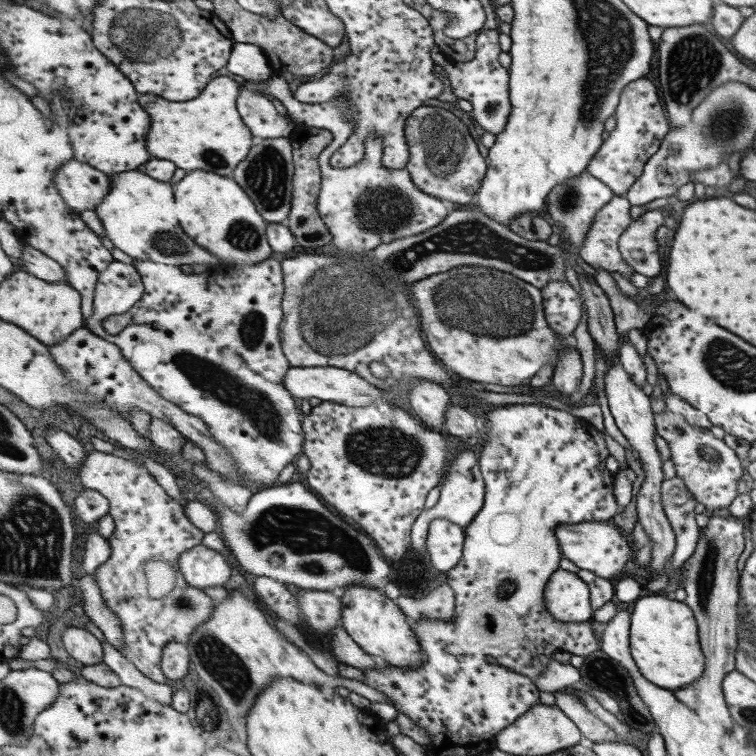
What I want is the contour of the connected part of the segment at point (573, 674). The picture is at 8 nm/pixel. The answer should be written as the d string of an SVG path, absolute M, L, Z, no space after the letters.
M555 658L549 661L547 668L534 683L545 692L554 693L561 689L570 689L581 683L581 671L570 663L557 662Z

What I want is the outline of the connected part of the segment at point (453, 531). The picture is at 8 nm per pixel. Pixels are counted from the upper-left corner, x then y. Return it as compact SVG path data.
M437 518L430 525L426 548L435 569L448 573L460 565L464 556L466 530L445 518Z

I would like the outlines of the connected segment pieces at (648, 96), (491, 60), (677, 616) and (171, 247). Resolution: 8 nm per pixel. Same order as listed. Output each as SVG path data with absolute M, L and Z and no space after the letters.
M641 78L641 82L633 82L633 86L625 86L625 94L621 94L621 106L617 106L617 118L614 121L614 127L592 158L587 172L605 183L613 194L623 196L643 172L649 158L670 129L670 124L655 86L645 78Z
M499 30L482 31L477 38L477 52L474 60L469 62L449 62L437 46L431 48L431 58L440 66L449 79L453 95L472 105L472 114L478 124L487 132L497 136L504 132L512 111L510 72L501 66L499 54Z
M663 593L640 597L635 601L628 626L628 644L629 654L633 654L633 662L637 662L641 676L656 687L675 690L697 680L703 672L703 656L697 642L697 625L692 610L683 601L667 599Z
M133 170L111 176L110 193L98 204L95 212L101 220L105 235L117 248L133 259L153 261L164 265L206 264L223 266L211 250L197 245L181 226L175 184L154 179L152 175Z

